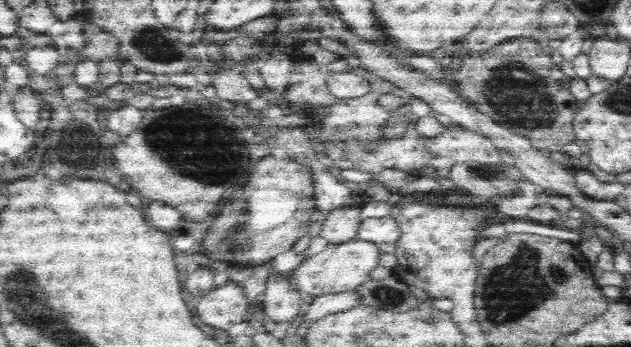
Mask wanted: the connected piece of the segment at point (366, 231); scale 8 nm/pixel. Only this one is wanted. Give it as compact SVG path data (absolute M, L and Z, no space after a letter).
M389 216L384 219L362 220L356 239L374 243L376 246L386 244L396 247L400 237L402 237L400 228Z

